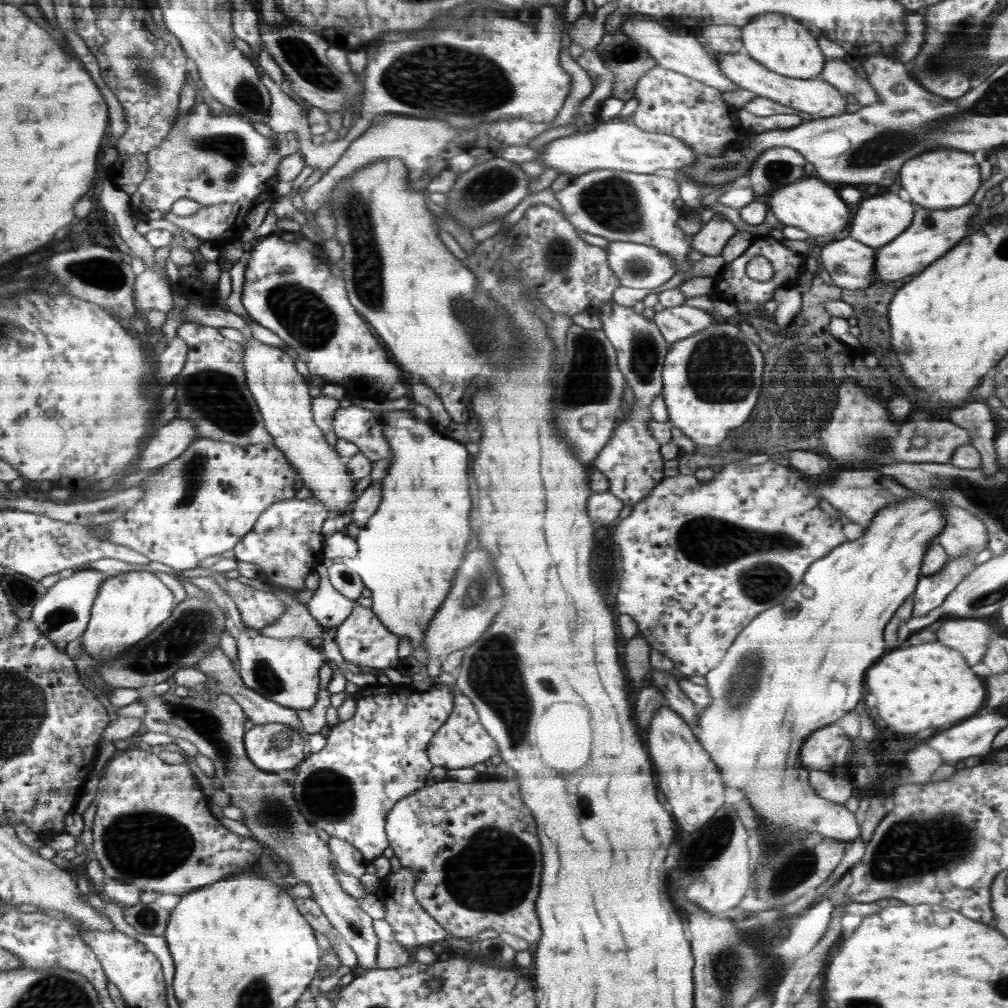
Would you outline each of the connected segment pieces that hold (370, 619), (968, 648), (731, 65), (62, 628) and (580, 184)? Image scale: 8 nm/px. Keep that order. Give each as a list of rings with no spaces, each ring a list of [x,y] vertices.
[[[354,602],[352,612],[340,626],[333,629],[332,637],[337,642],[346,663],[355,664],[362,669],[365,666],[375,669],[394,668],[398,664],[398,635],[378,620],[371,608],[363,608]]]
[[[964,618],[964,620],[948,620],[940,624],[934,632],[938,636],[938,642],[944,646],[950,646],[954,650],[962,650],[966,654],[966,662],[970,666],[978,664],[985,656],[988,649],[990,629],[982,619]]]
[[[744,51],[732,54],[715,52],[715,54],[718,55],[717,63],[720,66],[722,74],[741,88],[755,92],[758,97],[779,102],[796,111],[812,115],[814,119],[840,116],[847,113],[846,94],[820,77],[803,79],[782,76],[777,72],[768,70],[763,64],[756,62],[756,60]]]
[[[93,569],[75,570],[68,578],[60,579],[49,588],[46,597],[38,602],[33,619],[38,623],[43,633],[46,633],[54,642],[72,640],[81,637],[92,616],[93,604],[96,602],[100,585],[105,581],[106,575]]]
[[[590,170],[574,177],[564,189],[555,193],[565,218],[582,232],[604,237],[608,241],[635,242],[656,247],[666,254],[678,272],[688,272],[692,264],[686,260],[690,242],[676,228],[679,184],[667,177],[636,174],[623,170]]]

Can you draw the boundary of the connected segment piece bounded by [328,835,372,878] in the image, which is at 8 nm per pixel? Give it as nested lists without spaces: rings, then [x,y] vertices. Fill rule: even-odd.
[[[330,836],[329,849],[332,851],[334,862],[342,872],[360,878],[366,873],[366,867],[371,864],[357,848],[341,838]]]

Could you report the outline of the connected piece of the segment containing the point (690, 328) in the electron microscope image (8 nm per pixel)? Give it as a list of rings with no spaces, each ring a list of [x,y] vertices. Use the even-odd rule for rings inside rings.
[[[682,304],[657,312],[654,315],[654,322],[657,323],[666,342],[673,344],[700,333],[714,322],[714,318],[700,308]]]

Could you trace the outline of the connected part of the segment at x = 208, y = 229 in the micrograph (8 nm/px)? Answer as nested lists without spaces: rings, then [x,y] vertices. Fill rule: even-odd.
[[[195,103],[188,114],[179,115],[178,123],[174,123],[162,144],[148,154],[149,172],[145,180],[138,185],[137,192],[131,195],[129,211],[131,216],[139,220],[168,220],[179,228],[187,230],[196,238],[204,241],[219,241],[234,230],[246,230],[246,216],[260,200],[256,200],[263,192],[272,193],[277,184],[276,169],[283,155],[298,152],[298,134],[291,131],[281,138],[266,138],[246,122],[240,115],[213,114],[206,103]],[[181,198],[191,198],[202,205],[197,213],[188,217],[175,215],[173,205]]]

